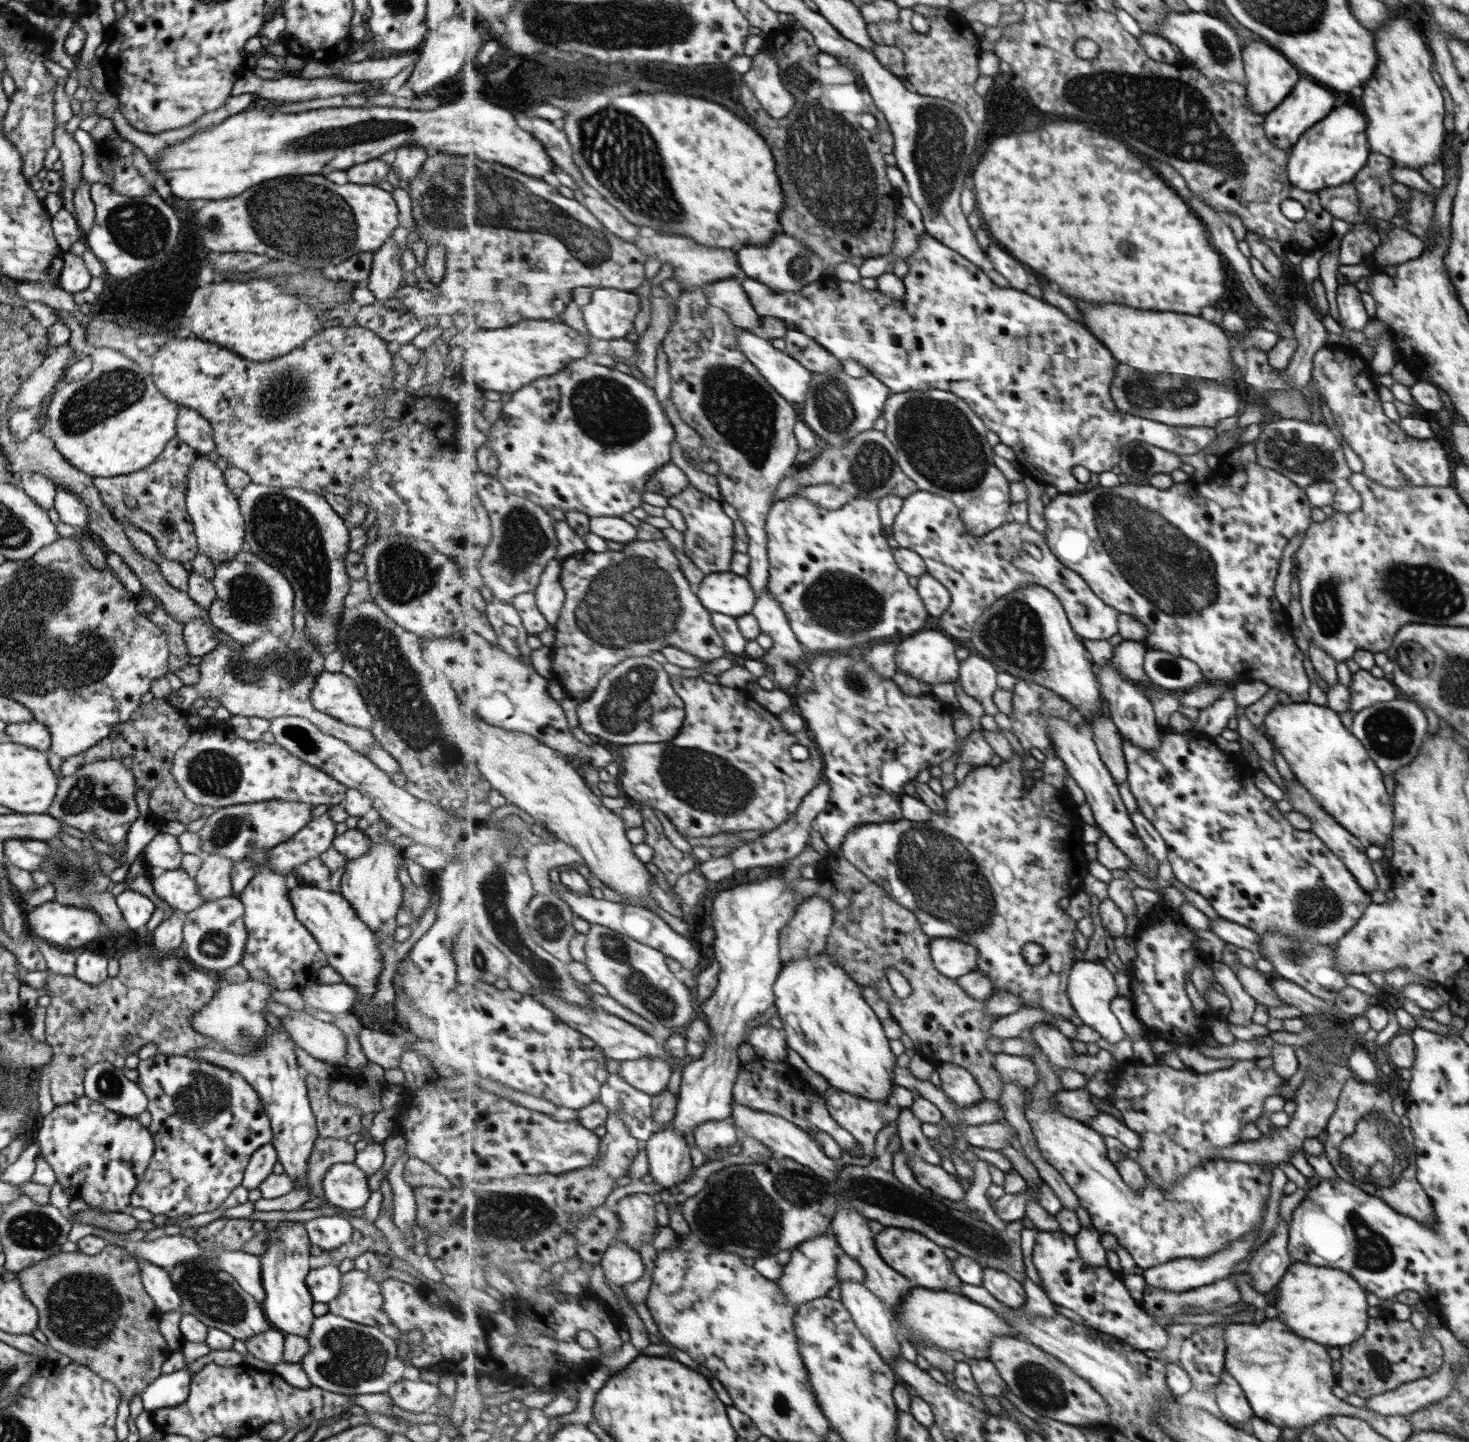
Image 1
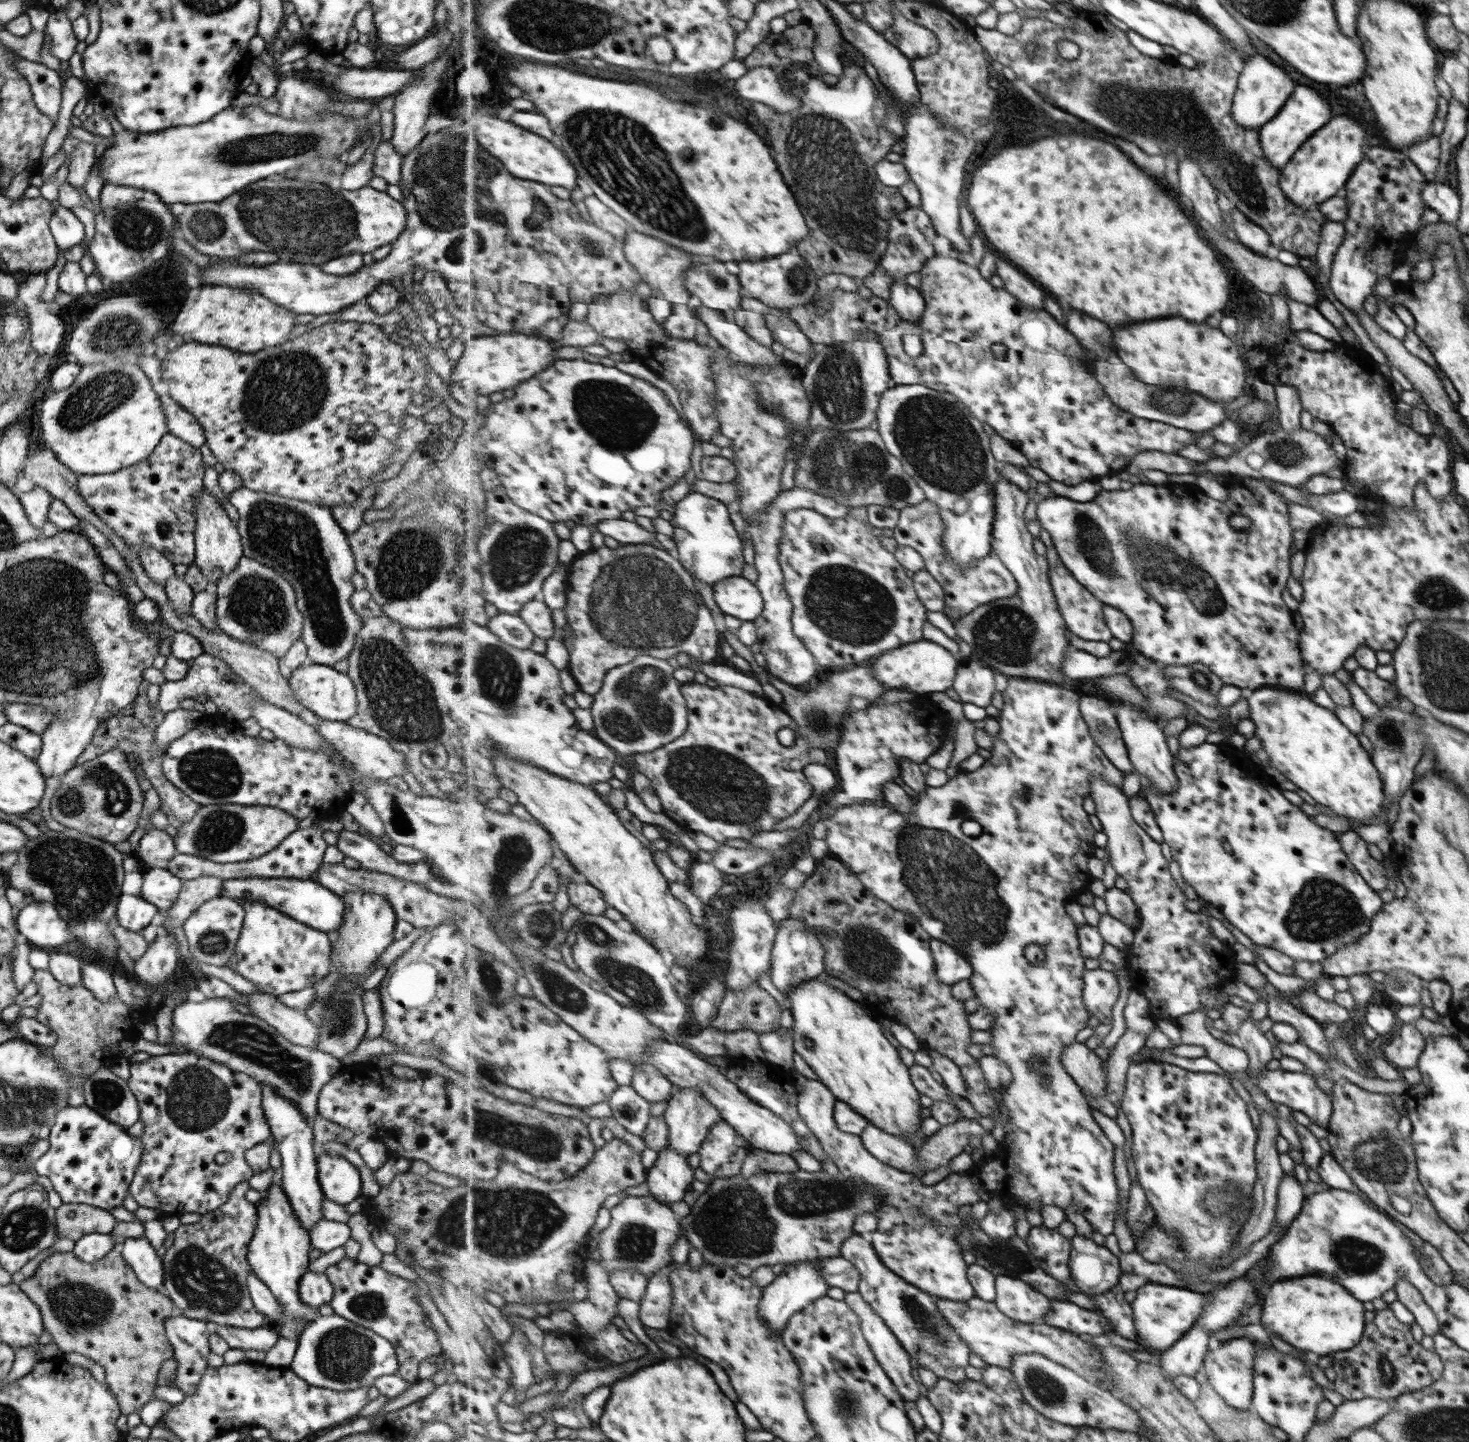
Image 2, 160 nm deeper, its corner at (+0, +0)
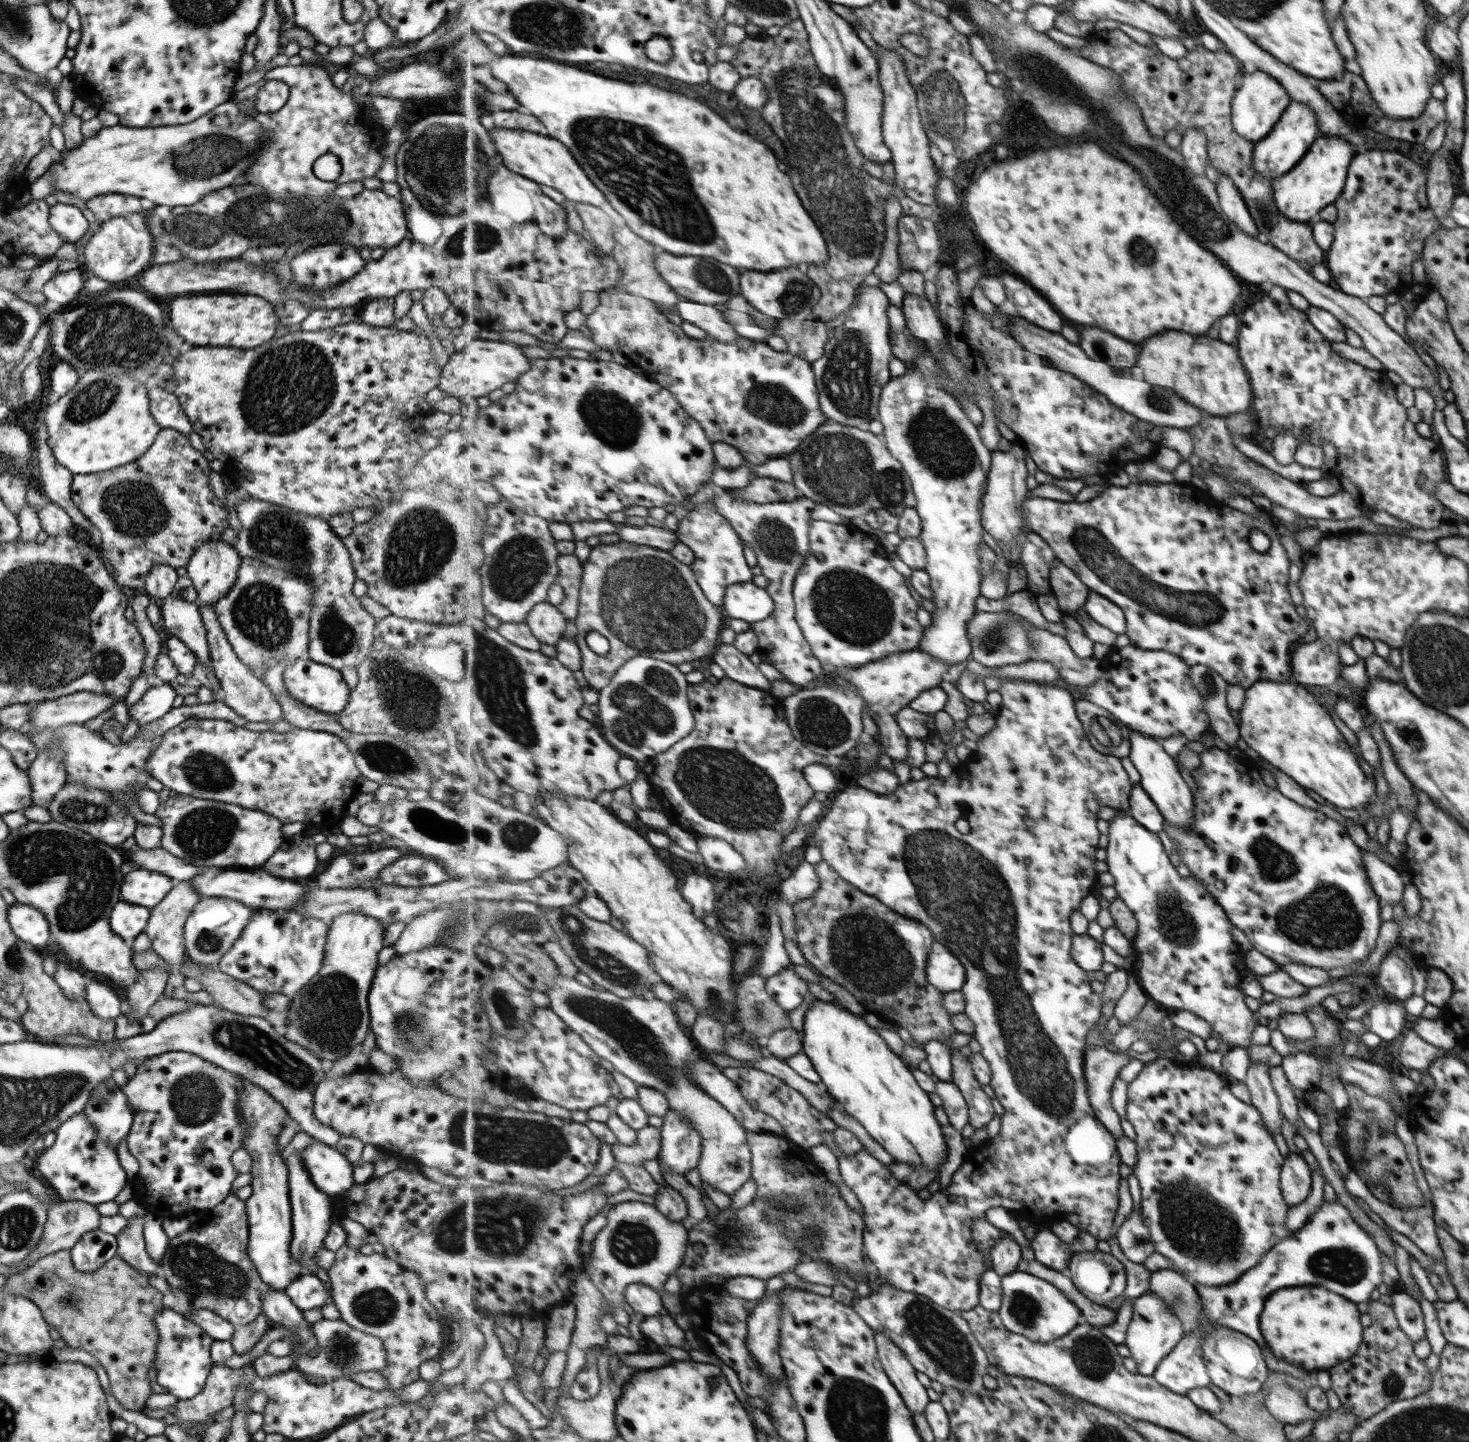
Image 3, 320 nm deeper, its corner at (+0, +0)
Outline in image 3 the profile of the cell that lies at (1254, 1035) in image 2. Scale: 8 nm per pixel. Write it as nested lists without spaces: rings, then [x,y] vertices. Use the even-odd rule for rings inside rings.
[[[1264,1060],[1250,1064],[1242,1082],[1249,1091],[1251,1104],[1259,1111],[1265,1128],[1272,1136],[1280,1133],[1281,1114],[1277,1095],[1269,1080],[1269,1068]]]

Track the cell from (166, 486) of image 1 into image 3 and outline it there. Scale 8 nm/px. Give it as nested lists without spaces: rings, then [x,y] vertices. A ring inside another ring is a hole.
[[[170,428],[159,429],[159,432],[155,435],[153,442],[149,445],[149,448],[132,463],[112,468],[108,471],[99,472],[91,475],[73,475],[70,484],[70,499],[83,516],[87,517],[87,520],[97,529],[98,539],[100,540],[99,555],[106,562],[110,573],[114,581],[122,586],[127,586],[137,592],[140,592],[144,586],[144,580],[149,572],[150,567],[154,564],[166,564],[171,568],[181,568],[186,566],[189,557],[194,553],[194,550],[202,543],[207,542],[212,536],[217,534],[221,535],[227,524],[227,509],[221,500],[217,499],[211,487],[209,486],[209,466],[207,465],[207,459],[199,453],[196,449],[193,449],[189,444],[189,439],[182,432]]]

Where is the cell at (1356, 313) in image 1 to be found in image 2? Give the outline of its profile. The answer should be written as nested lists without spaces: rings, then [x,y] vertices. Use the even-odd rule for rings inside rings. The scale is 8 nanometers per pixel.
[[[1384,146],[1369,147],[1361,163],[1349,176],[1342,191],[1347,202],[1347,216],[1342,221],[1345,236],[1332,258],[1328,287],[1334,297],[1353,314],[1362,310],[1363,301],[1371,295],[1371,288],[1377,284],[1377,280],[1388,277],[1393,269],[1403,264],[1400,260],[1403,251],[1414,247],[1414,237],[1420,231],[1421,215],[1426,207],[1420,194],[1426,182],[1424,173],[1412,163],[1406,152]]]

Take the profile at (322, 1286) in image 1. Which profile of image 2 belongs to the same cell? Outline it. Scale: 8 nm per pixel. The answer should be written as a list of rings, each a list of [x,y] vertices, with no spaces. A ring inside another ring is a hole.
[[[307,1271],[297,1283],[297,1295],[301,1303],[316,1310],[323,1304],[328,1304],[332,1298],[332,1287],[324,1273]]]

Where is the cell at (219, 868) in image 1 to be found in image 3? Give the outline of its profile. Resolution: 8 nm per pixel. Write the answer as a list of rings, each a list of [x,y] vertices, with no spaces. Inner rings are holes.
[[[188,881],[175,882],[171,890],[153,908],[149,909],[149,918],[147,919],[144,932],[145,936],[148,936],[151,941],[150,950],[153,954],[157,954],[161,960],[165,961],[165,964],[170,966],[162,996],[173,999],[186,999],[197,1004],[213,1005],[213,999],[204,990],[190,993],[183,988],[183,980],[185,978],[179,970],[181,962],[186,959],[182,928],[187,915],[199,899],[201,899],[200,894],[194,891]]]

